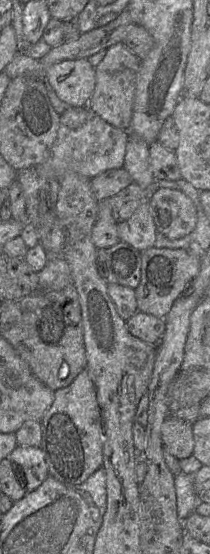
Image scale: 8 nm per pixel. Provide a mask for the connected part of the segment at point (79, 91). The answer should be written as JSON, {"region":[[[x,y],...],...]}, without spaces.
{"region":[[[86,58],[63,60],[43,73],[42,79],[70,107],[87,106],[96,83],[96,72]]]}

